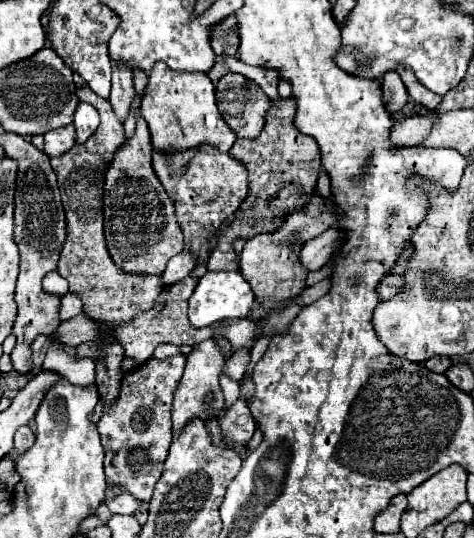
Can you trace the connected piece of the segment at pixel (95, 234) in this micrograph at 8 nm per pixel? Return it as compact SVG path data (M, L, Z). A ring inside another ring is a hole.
M87 85L77 87L77 97L99 111L101 123L97 131L89 137L89 141L81 145L79 151L75 145L61 157L51 159L51 167L57 173L63 207L67 215L67 239L59 259L59 273L69 281L69 289L83 299L83 313L111 327L131 319L137 311L149 309L161 293L163 281L159 275L125 273L109 257L107 243L103 237L103 181L107 161L111 161L113 153L123 145L125 131L123 121L117 121L117 115L113 113L109 99L99 97ZM83 163L89 165L89 169L83 169Z

